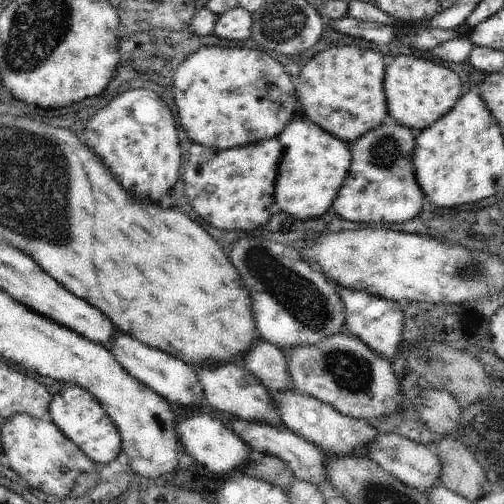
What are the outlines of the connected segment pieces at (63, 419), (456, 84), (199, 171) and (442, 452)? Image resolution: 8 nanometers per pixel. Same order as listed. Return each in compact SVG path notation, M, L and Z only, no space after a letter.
M67 384L53 396L48 412L52 416L53 424L94 462L107 465L123 450L120 434L100 402L80 386Z
M396 56L388 60L384 89L389 116L417 133L444 118L462 98L464 87L458 74L440 64L416 56Z
M278 138L254 142L246 146L214 150L192 144L190 157L184 164L181 176L186 182L188 204L212 226L222 230L255 233L270 221L270 206L274 204L276 179L282 159L282 144Z
M438 438L434 448L442 466L442 474L437 482L445 488L464 496L470 503L495 488L486 478L473 452L459 438Z

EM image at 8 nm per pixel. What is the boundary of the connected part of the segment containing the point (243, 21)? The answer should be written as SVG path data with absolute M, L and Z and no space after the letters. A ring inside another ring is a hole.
M236 6L233 10L224 12L216 22L215 30L211 33L228 40L242 42L251 38L251 13L244 8Z

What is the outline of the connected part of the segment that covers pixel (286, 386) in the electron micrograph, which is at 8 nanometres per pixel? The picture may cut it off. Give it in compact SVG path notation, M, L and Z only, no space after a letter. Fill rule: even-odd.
M259 337L254 340L254 348L239 362L272 394L294 389L286 360L277 345Z

